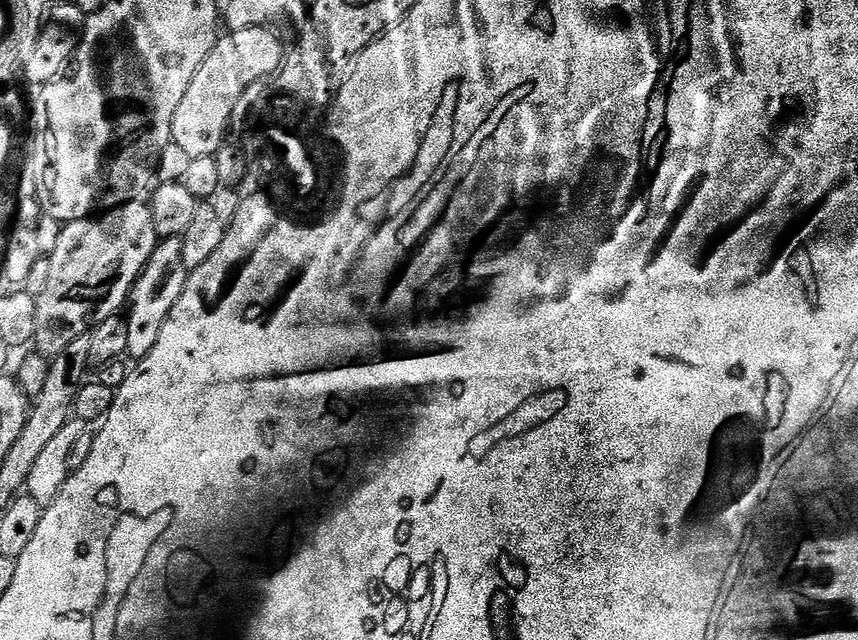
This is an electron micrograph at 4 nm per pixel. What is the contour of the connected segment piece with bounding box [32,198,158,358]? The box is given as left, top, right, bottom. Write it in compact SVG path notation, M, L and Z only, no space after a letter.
M139 198L113 207L105 216L65 223L58 242L47 257L50 275L36 298L34 348L39 355L51 358L62 354L70 342L91 333L106 318L117 315L127 305L132 285L140 277L158 237L152 221L152 209Z

